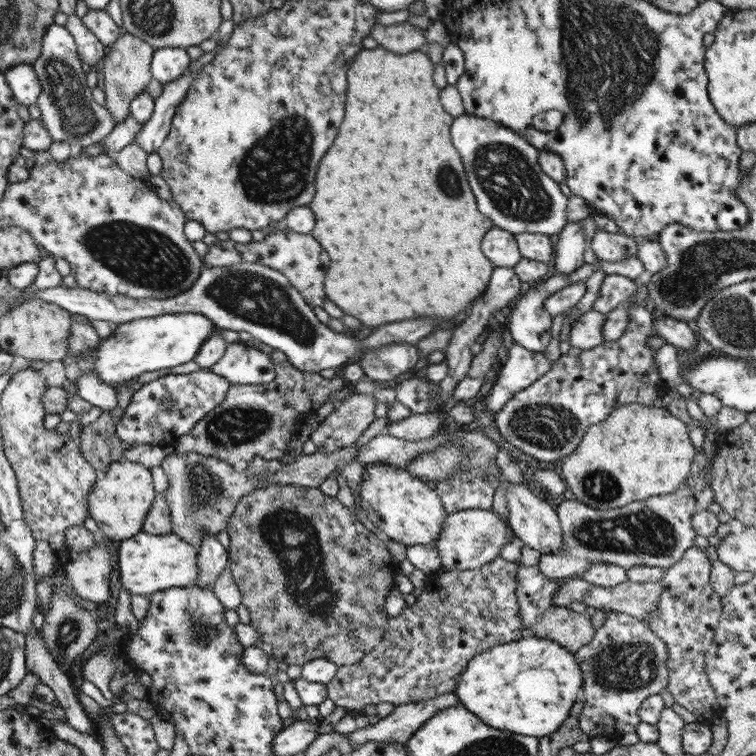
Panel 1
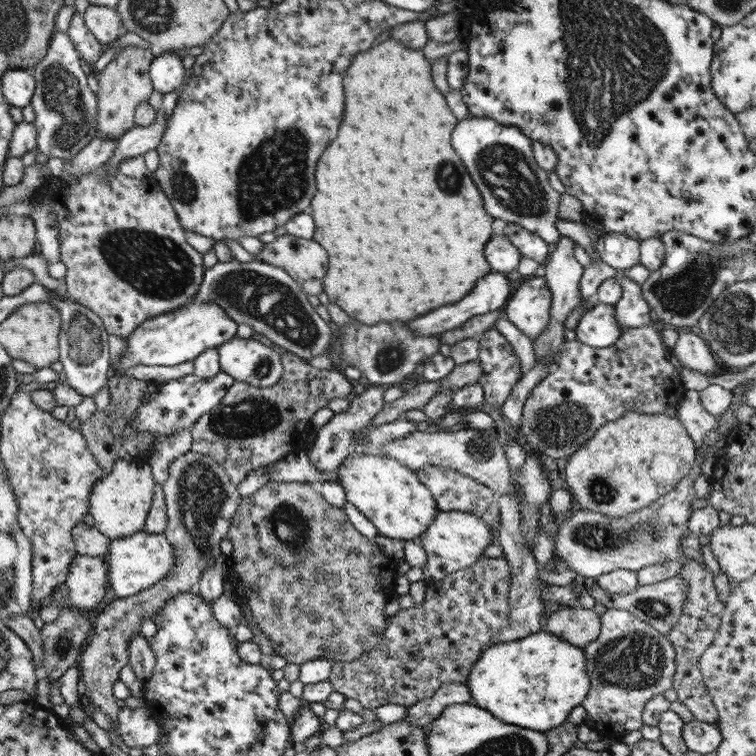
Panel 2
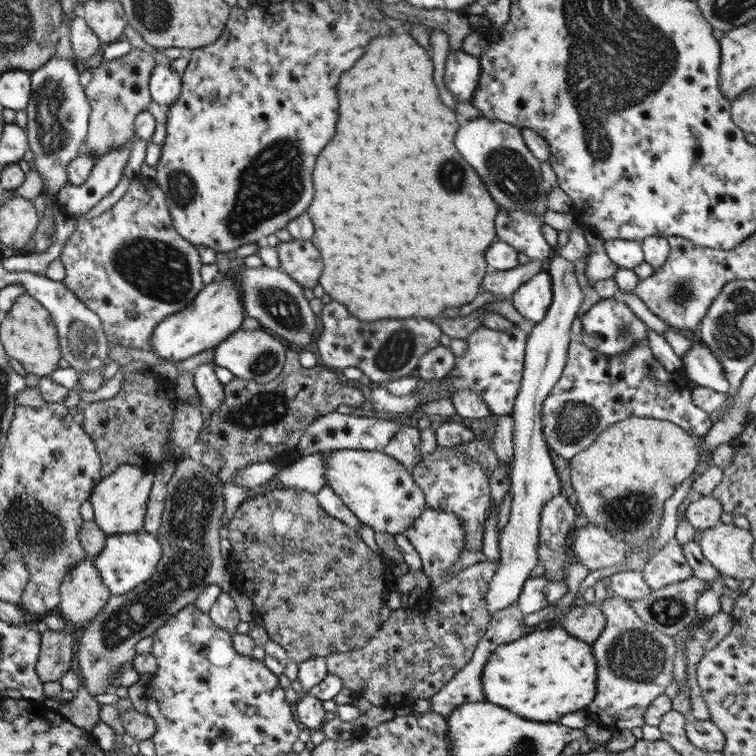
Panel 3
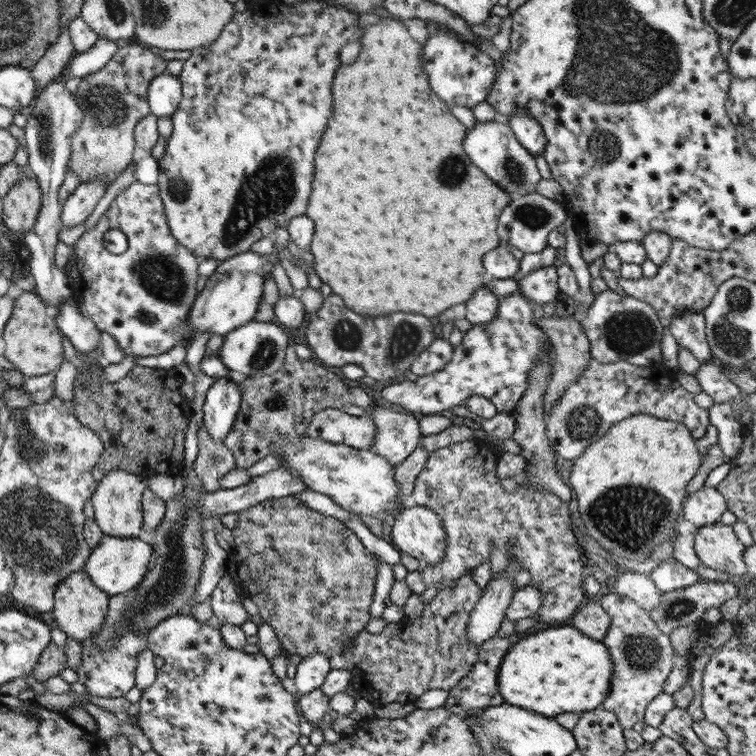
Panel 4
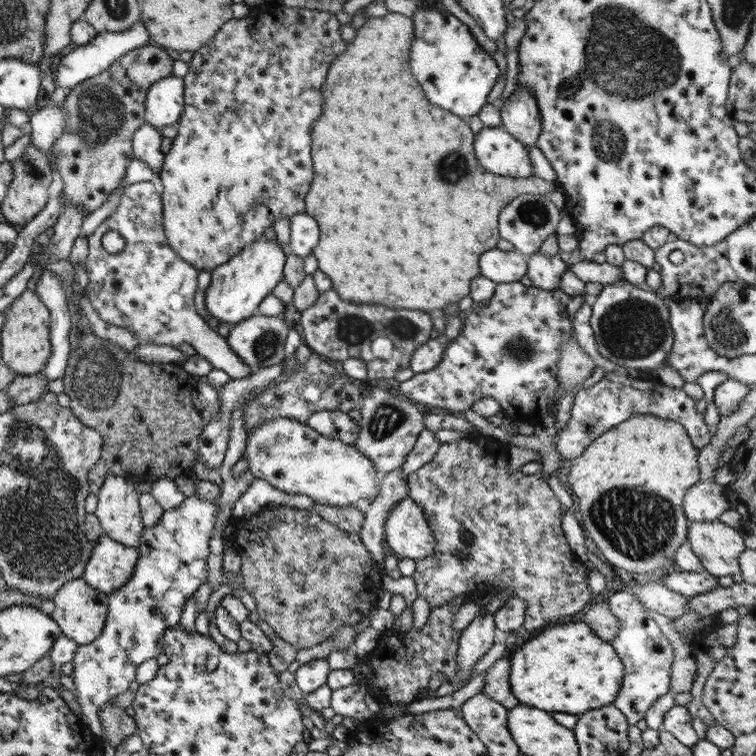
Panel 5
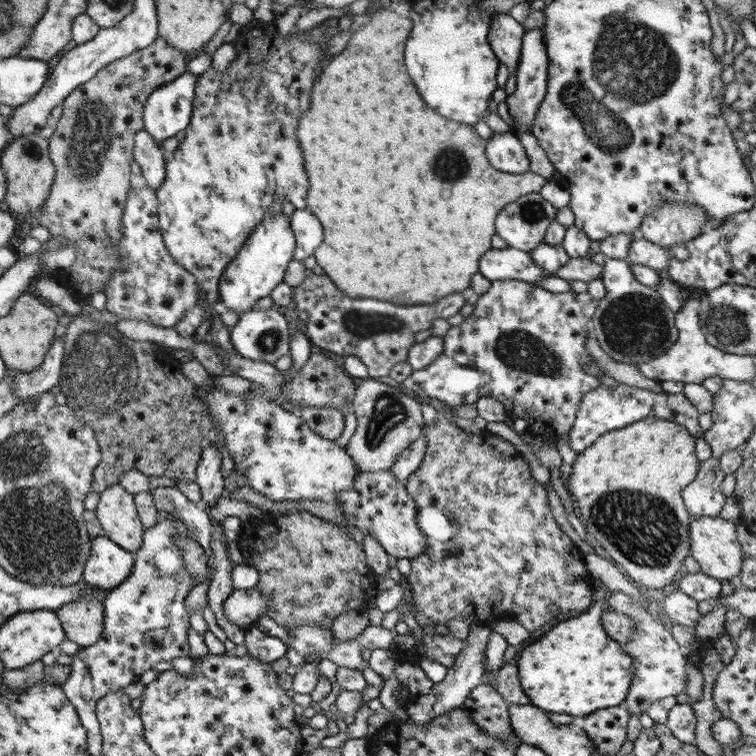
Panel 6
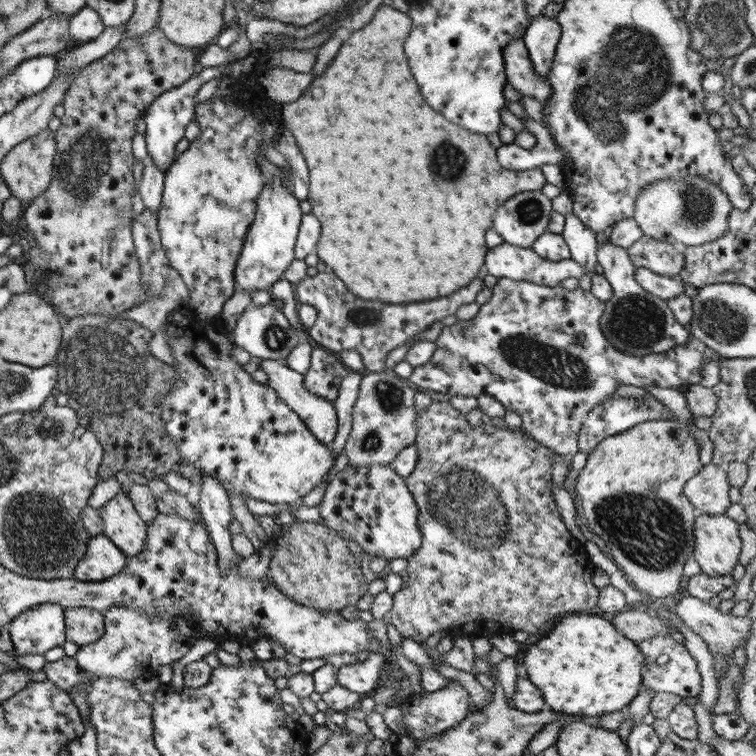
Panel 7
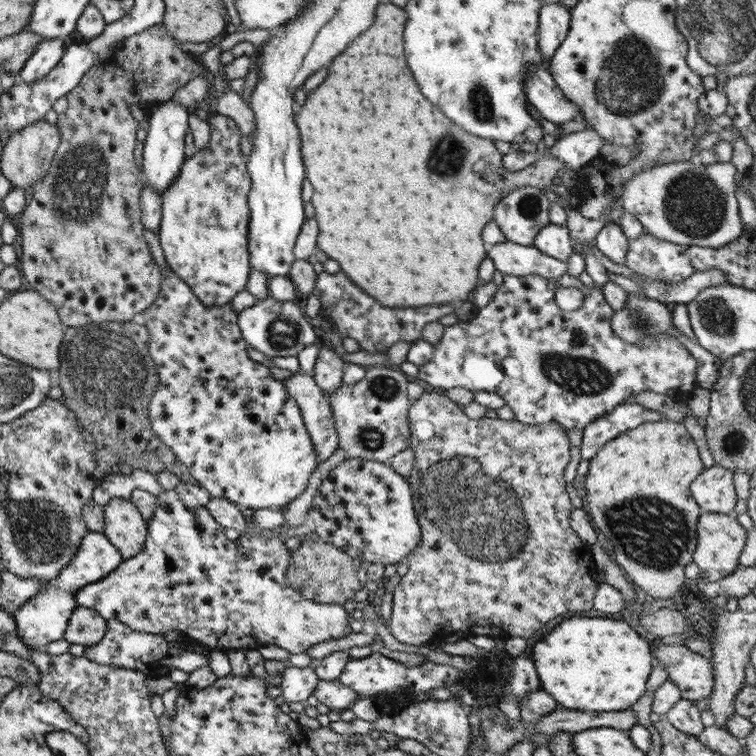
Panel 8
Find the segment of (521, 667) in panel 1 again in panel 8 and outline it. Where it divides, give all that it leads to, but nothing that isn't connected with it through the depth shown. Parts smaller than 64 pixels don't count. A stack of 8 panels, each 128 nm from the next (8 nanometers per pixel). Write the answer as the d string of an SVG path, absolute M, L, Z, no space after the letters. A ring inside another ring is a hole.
M570 618L558 624L550 632L550 638L546 636L532 648L532 661L542 689L551 694L558 706L564 709L572 709L586 712L614 712L630 709L632 704L638 702L638 698L645 694L646 682L653 669L652 646L648 640L644 640L630 624L622 620L610 620L610 618Z

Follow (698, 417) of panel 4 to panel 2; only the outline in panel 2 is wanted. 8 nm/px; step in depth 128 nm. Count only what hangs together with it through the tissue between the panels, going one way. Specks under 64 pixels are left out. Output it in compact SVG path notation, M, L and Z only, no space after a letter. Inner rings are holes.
M653 326L624 329L617 344L609 348L593 348L577 339L573 342L565 341L558 359L550 366L548 376L532 390L522 408L522 423L518 433L526 437L522 441L528 444L528 450L554 459L574 455L589 442L598 428L634 410L642 414L666 414L678 419L678 400L683 398L684 388L673 388L675 369L666 360L664 347L664 342Z

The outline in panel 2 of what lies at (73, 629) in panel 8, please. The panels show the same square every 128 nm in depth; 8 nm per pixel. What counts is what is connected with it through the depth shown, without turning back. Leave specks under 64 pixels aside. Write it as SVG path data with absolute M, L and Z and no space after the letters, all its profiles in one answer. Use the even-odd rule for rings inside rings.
M77 554L70 562L65 580L68 591L67 606L86 613L96 609L108 591L108 570L104 556Z

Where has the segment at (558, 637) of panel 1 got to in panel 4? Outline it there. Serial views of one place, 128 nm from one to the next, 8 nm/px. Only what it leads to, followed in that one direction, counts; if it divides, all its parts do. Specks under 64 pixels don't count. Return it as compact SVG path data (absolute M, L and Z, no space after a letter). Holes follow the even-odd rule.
M593 598L586 606L580 606L574 612L570 625L582 631L584 635L602 641L610 628L610 615L604 611L598 600Z

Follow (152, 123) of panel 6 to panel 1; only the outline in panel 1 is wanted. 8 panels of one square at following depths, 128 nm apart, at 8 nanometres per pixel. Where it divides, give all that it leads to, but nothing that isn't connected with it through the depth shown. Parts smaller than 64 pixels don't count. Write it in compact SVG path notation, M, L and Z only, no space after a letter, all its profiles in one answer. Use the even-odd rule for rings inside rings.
M176 47L155 49L151 60L151 74L160 84L170 84L184 74L190 63L187 49Z

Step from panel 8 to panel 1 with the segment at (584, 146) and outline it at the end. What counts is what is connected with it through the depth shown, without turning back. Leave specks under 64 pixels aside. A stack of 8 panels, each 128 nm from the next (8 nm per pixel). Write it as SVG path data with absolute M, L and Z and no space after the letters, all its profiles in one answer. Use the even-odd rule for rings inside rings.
M462 115L455 117L452 124L452 144L462 156L466 174L470 176L470 186L478 200L478 210L492 220L494 226L514 235L529 232L554 236L567 224L566 207L568 197L555 180L552 180L538 164L539 150L532 146L520 133L503 127L490 119Z

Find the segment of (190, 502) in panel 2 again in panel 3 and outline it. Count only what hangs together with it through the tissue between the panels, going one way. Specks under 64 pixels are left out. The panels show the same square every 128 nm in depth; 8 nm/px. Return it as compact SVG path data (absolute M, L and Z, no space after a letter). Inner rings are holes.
M180 458L166 488L162 523L154 534L162 545L162 557L152 577L123 595L111 596L102 612L85 625L78 636L75 663L84 675L91 696L109 692L108 687L118 675L118 669L133 662L140 639L157 632L162 623L186 604L193 604L206 586L216 584L221 593L234 588L228 561L222 558L220 551L220 540L227 532L227 526L221 521L226 509L222 480L200 462Z

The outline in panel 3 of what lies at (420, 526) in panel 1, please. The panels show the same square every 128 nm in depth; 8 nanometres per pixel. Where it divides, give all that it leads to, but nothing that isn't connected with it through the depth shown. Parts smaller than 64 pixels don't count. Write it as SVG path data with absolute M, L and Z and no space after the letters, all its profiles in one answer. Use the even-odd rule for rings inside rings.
M334 450L326 457L326 486L330 486L344 504L364 524L373 530L386 531L392 536L405 534L422 511L426 509L424 492L414 482L411 470L383 451Z

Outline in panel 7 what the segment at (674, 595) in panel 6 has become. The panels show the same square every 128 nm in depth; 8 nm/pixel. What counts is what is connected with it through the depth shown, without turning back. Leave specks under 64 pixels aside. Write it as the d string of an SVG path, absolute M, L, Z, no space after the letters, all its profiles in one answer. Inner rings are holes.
M694 596L684 597L676 605L675 609L675 614L681 618L683 624L691 628L706 642L708 650L714 656L714 668L717 678L724 676L724 672L728 668L728 662L734 658L734 650L738 646L744 646L746 640L748 640L748 636L750 636L753 622L752 617L750 615L740 617L734 616L731 613L724 613L720 611L720 607L710 606L708 601L699 600Z

